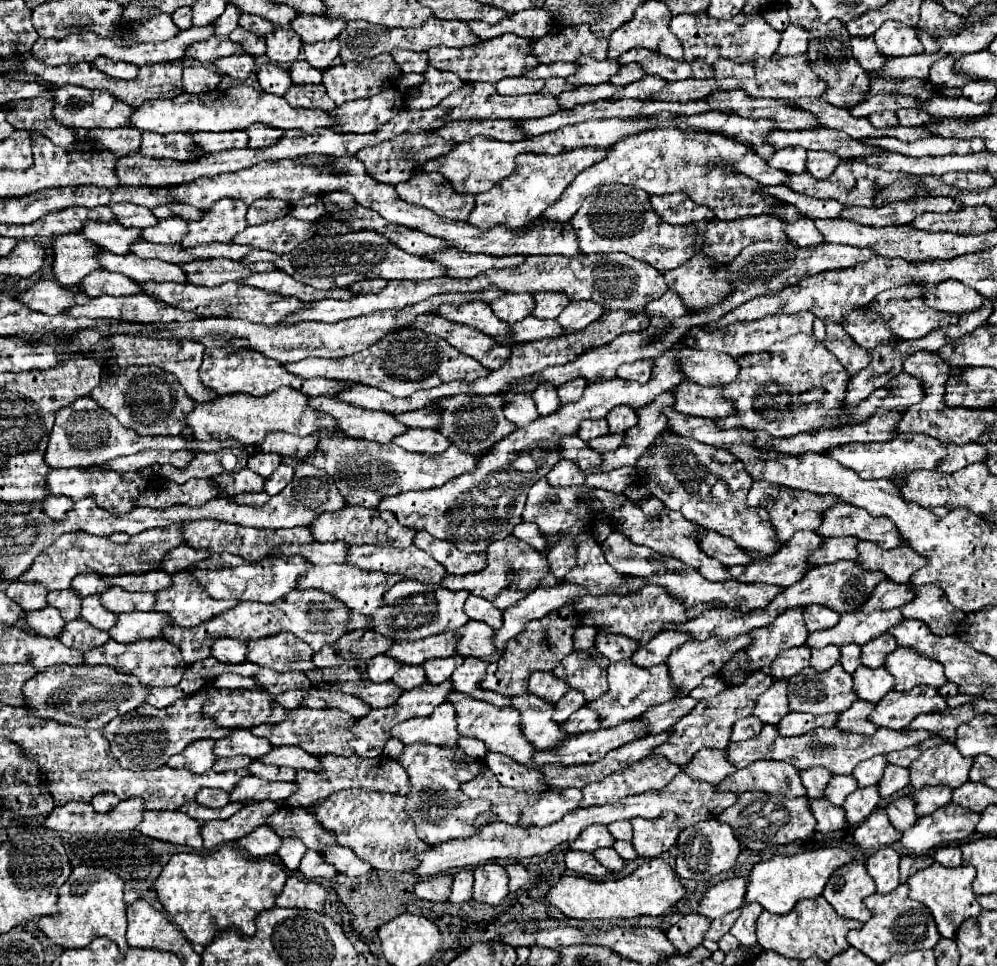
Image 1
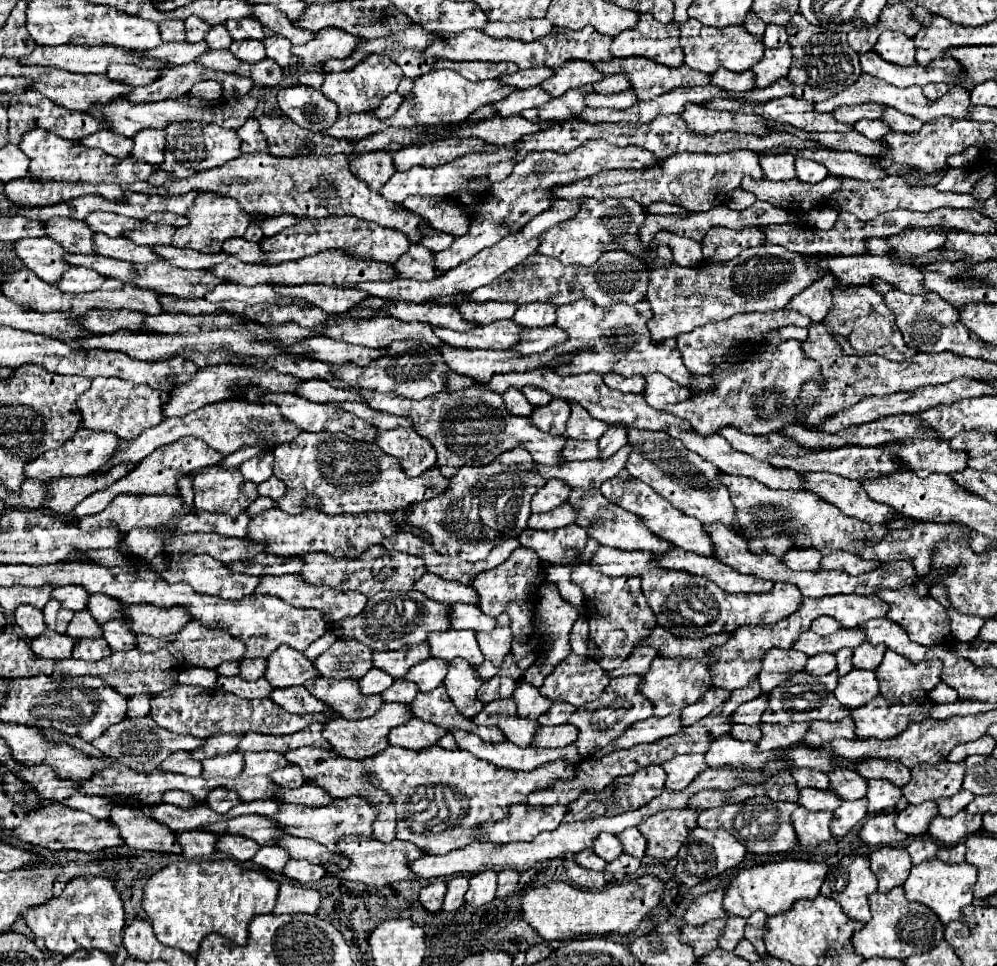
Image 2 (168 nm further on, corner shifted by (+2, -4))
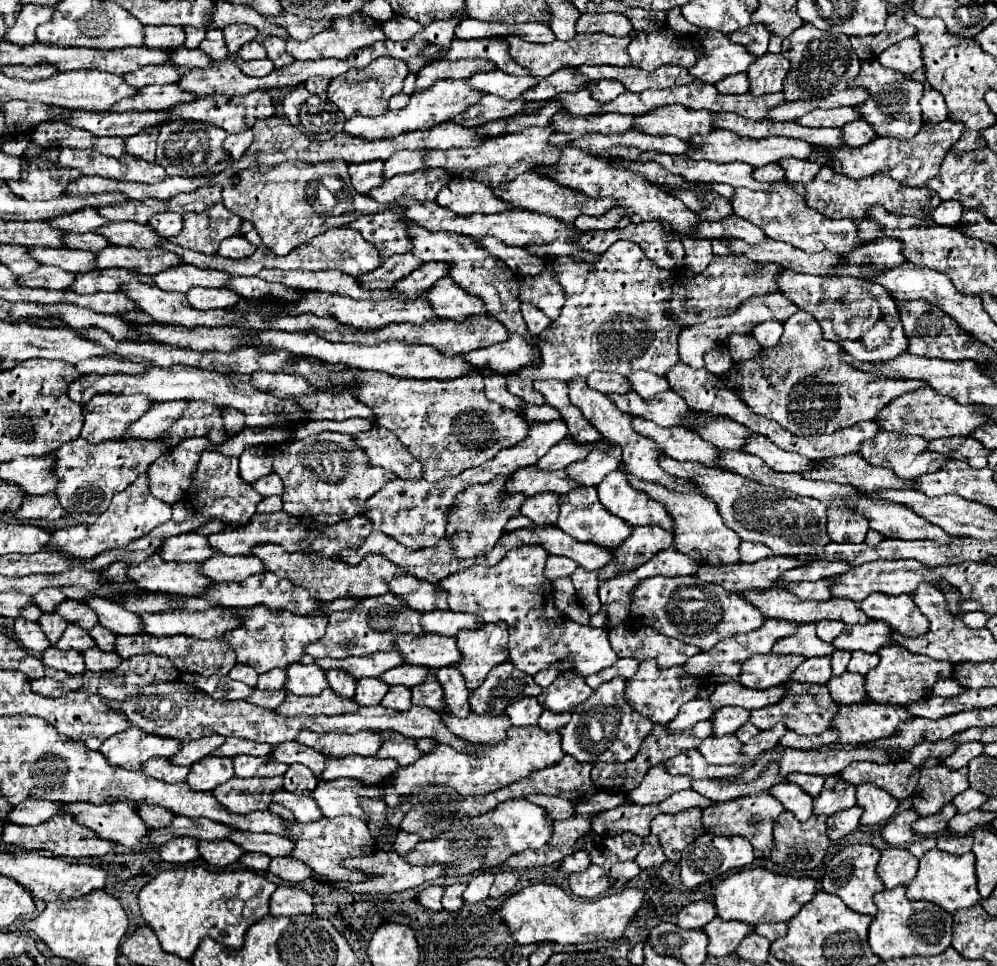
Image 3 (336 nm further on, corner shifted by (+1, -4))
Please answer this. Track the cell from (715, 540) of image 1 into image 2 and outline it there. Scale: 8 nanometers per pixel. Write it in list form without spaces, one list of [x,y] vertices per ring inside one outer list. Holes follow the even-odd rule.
[[[621,470],[615,478],[605,480],[601,484],[601,494],[609,502],[613,502],[619,508],[641,518],[647,524],[647,528],[653,534],[657,534],[659,538],[663,538],[663,540],[667,540],[683,550],[701,554],[701,556],[713,554],[713,546],[709,546],[709,538],[705,538],[703,526],[701,526],[701,522],[697,522],[697,518],[689,518],[687,514],[681,514],[681,510],[677,510],[675,506],[669,506],[669,502],[665,502],[665,498],[661,498],[651,486],[645,486],[645,482],[637,482],[637,478],[633,478],[627,470]]]

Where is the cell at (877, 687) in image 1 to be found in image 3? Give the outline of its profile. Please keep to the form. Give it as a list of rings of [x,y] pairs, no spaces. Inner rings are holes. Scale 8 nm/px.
[[[844,672],[842,676],[832,676],[826,686],[836,704],[856,704],[862,702],[862,698],[866,698],[864,682],[866,680],[862,674]]]

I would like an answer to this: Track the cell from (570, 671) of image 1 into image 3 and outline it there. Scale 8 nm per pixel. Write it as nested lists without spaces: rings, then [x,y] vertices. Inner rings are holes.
[[[576,670],[560,672],[558,678],[542,690],[538,702],[550,712],[572,712],[578,704],[586,702],[594,690],[586,686],[586,678]]]

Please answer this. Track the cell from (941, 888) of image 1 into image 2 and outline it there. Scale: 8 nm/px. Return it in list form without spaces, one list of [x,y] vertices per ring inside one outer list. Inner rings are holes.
[[[931,858],[931,860],[921,862],[911,868],[911,874],[905,880],[903,888],[905,888],[907,900],[929,906],[941,918],[943,924],[949,924],[949,922],[961,918],[963,906],[973,902],[975,882],[977,882],[977,868],[973,864],[967,864],[967,862],[949,864],[949,862],[941,862],[939,858]]]

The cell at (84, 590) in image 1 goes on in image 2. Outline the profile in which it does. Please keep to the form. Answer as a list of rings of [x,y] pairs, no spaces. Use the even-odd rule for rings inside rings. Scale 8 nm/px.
[[[63,586],[63,588],[53,588],[51,598],[61,602],[63,608],[77,612],[77,610],[83,610],[89,594],[85,594],[85,590],[81,590],[81,586]]]

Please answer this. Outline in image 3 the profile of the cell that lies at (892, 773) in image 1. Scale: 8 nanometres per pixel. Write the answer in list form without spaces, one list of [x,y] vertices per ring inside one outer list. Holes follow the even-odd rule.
[[[860,784],[856,788],[856,798],[858,798],[858,806],[864,808],[864,814],[860,818],[862,824],[886,822],[888,818],[894,816],[896,808],[900,804],[890,792],[882,790],[874,784]]]

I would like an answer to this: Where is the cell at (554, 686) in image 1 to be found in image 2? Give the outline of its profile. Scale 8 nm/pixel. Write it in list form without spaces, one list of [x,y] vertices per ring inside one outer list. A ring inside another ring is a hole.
[[[521,684],[513,692],[513,700],[517,704],[517,716],[531,720],[537,720],[553,704],[549,702],[549,698],[541,698],[539,690],[533,688],[531,684]]]

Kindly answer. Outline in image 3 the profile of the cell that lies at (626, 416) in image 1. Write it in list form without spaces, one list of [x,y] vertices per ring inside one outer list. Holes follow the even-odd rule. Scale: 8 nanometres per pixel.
[[[606,442],[606,450],[592,448],[592,452],[582,460],[574,462],[574,466],[568,466],[568,476],[574,478],[580,486],[596,486],[604,480],[604,476],[612,470],[616,470],[622,462],[622,448],[610,446]]]

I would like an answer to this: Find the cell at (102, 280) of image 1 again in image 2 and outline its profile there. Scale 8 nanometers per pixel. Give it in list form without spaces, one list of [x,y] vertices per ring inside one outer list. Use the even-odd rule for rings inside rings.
[[[71,266],[57,282],[57,288],[61,292],[69,292],[69,294],[83,294],[83,292],[97,290],[103,282],[105,282],[105,278],[99,276],[97,272],[85,270],[79,266]]]

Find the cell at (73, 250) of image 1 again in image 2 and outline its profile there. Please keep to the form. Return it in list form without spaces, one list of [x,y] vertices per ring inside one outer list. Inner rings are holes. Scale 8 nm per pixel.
[[[23,238],[13,244],[13,250],[17,258],[23,260],[25,268],[33,270],[41,280],[49,284],[55,284],[69,268],[65,262],[61,262],[61,254],[65,250],[61,250],[61,246],[49,238]]]

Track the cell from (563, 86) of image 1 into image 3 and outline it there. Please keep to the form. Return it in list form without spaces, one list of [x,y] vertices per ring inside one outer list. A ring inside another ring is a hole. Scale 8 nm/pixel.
[[[486,94],[484,98],[480,98],[478,104],[470,106],[464,112],[464,116],[462,114],[456,116],[454,122],[464,122],[468,126],[482,126],[486,122],[508,118],[508,116],[514,116],[518,112],[524,112],[526,104],[528,104],[528,100],[524,100],[524,98],[504,100],[504,98],[498,98],[494,94]]]

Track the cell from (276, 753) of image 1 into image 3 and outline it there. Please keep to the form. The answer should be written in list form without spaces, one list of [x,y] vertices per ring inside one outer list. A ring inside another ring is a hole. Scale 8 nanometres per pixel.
[[[236,756],[234,758],[234,774],[238,778],[254,778],[254,776],[282,776],[286,772],[286,764],[268,756]]]

